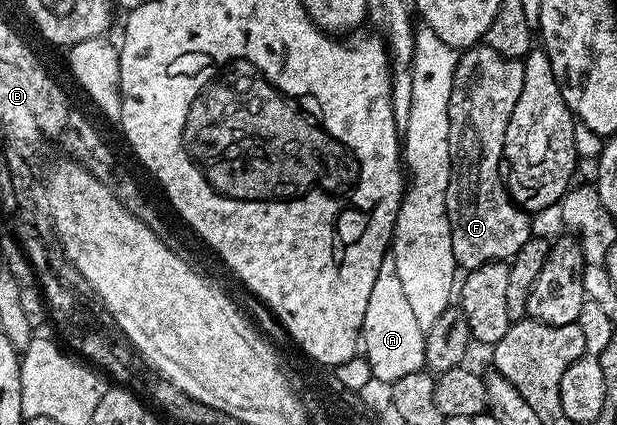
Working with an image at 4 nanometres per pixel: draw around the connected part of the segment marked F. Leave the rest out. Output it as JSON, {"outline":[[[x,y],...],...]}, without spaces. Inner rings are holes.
{"outline":[[[486,43],[472,45],[459,53],[457,71],[453,75],[453,91],[449,97],[449,147],[451,148],[451,178],[447,192],[447,214],[453,239],[453,255],[460,270],[470,271],[490,261],[507,261],[515,257],[521,247],[533,236],[531,221],[518,204],[511,202],[499,165],[504,164],[503,144],[513,107],[521,96],[521,83],[525,83],[522,60],[502,57]]]}

